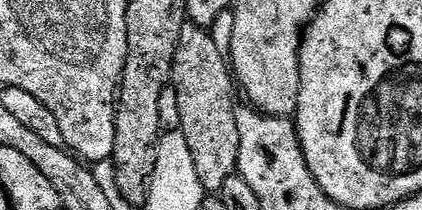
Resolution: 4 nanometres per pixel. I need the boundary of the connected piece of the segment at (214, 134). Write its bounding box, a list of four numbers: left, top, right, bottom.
[170,22,240,192]

